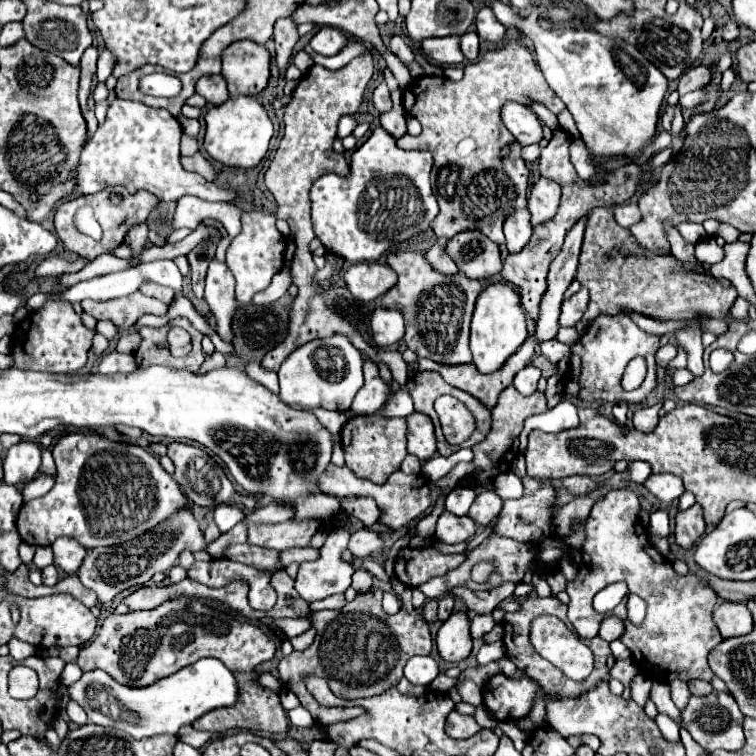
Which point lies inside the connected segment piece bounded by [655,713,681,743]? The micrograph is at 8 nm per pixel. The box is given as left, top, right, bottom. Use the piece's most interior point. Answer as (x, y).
(668, 727)

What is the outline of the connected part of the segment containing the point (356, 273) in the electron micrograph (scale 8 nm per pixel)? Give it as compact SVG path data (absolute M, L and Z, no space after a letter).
M355 263L347 267L345 283L355 299L373 301L397 283L397 273L385 263Z

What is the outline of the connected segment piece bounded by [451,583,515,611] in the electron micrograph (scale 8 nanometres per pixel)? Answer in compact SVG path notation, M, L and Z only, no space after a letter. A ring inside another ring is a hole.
M503 583L501 587L491 591L471 591L467 587L457 587L451 593L461 597L469 611L493 611L505 597L513 595L513 589L513 583Z

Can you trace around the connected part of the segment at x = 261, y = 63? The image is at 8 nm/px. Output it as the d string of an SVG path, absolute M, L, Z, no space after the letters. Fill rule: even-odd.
M235 41L223 51L223 71L231 95L257 95L267 87L271 55L253 41Z

